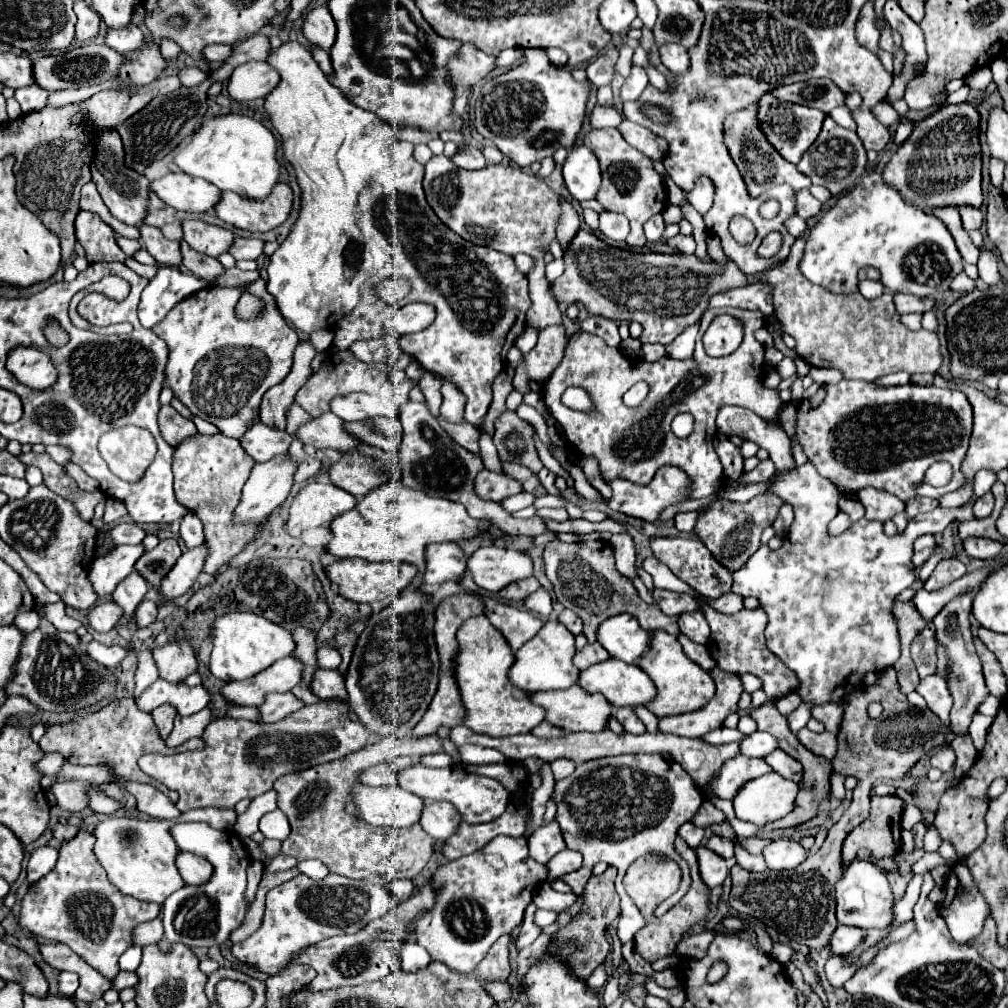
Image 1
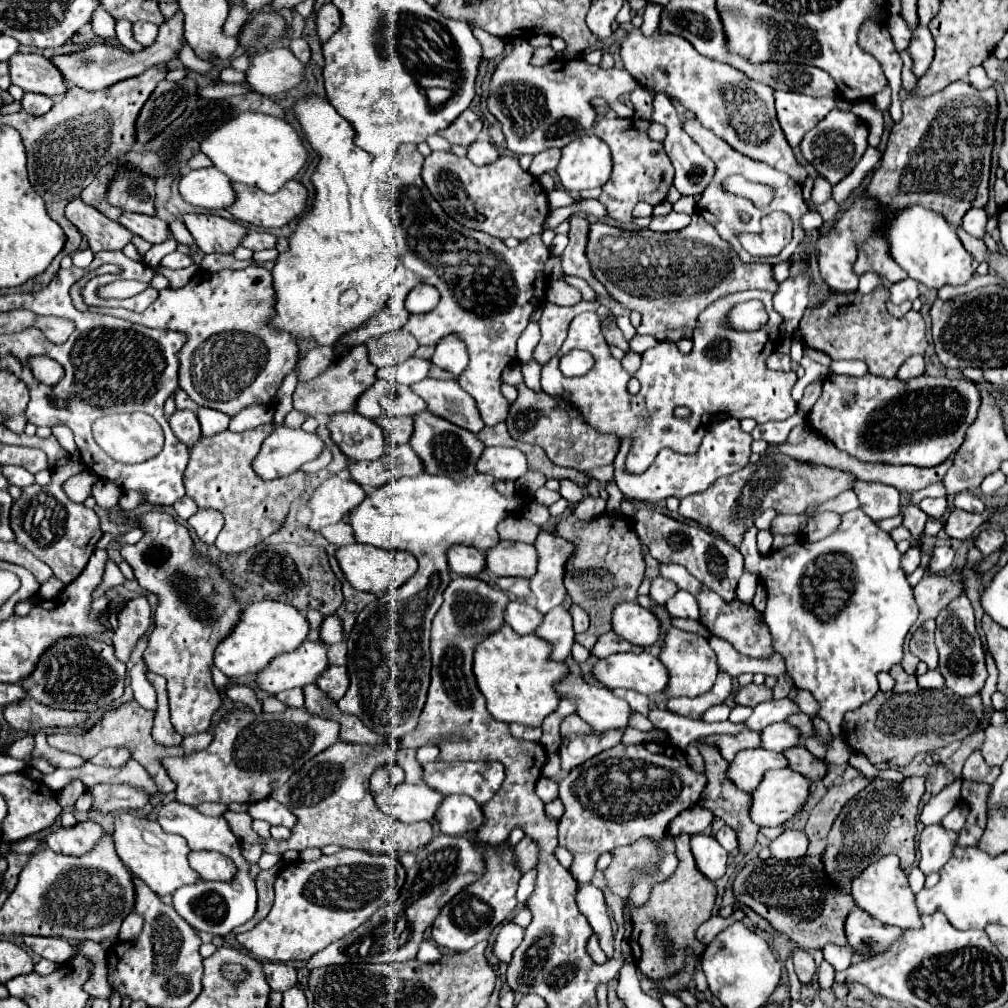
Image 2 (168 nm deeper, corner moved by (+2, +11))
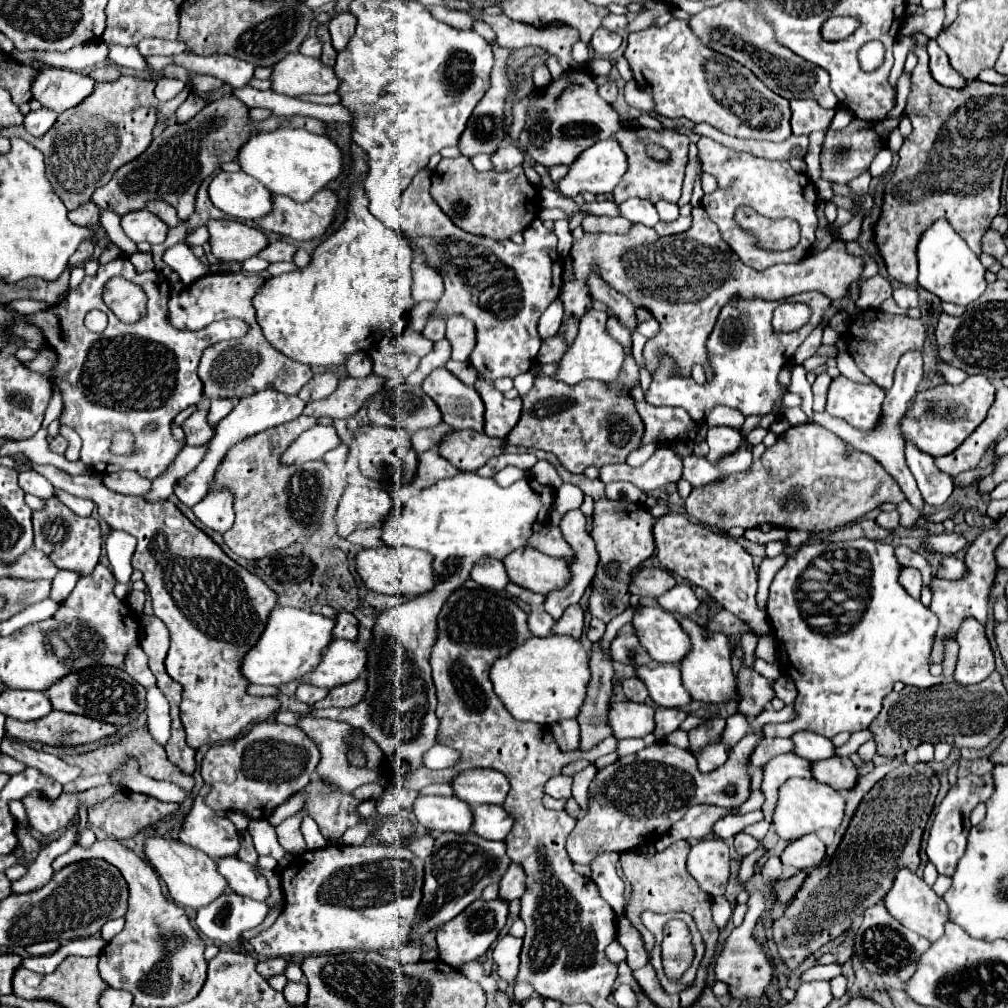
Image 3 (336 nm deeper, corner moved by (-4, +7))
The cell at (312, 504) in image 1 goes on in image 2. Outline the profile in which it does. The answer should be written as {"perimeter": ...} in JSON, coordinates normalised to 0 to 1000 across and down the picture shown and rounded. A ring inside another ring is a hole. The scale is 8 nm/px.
{"perimeter":[[[326,472],[320,476],[313,488],[307,492],[309,516],[305,522],[316,526],[320,522],[340,516],[350,504],[354,504],[362,494],[360,484],[350,476],[338,476],[336,472]]]}

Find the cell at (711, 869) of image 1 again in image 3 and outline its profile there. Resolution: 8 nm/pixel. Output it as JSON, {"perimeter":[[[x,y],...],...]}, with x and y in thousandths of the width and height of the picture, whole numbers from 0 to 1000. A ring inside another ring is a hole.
{"perimeter":[[[697,831],[686,839],[682,863],[693,881],[705,889],[719,885],[723,873],[723,841],[715,831]]]}

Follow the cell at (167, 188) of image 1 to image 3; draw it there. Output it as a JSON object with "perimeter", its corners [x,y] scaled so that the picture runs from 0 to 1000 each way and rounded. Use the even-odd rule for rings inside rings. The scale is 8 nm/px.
{"perimeter":[[[217,171],[207,185],[209,200],[225,214],[253,218],[271,210],[271,190],[243,171]]]}

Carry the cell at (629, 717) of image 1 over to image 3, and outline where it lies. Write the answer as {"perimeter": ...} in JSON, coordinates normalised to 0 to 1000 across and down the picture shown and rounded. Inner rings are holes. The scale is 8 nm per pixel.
{"perimeter":[[[620,673],[616,677],[616,681],[618,681],[622,694],[626,694],[626,696],[640,696],[640,692],[644,690],[640,679],[634,673]]]}

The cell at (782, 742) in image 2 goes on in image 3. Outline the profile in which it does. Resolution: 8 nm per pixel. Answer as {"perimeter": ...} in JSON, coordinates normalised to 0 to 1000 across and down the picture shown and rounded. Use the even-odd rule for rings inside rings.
{"perimeter":[[[791,726],[787,730],[789,736],[789,748],[811,756],[811,754],[820,754],[828,750],[828,740],[822,732],[807,726]]]}

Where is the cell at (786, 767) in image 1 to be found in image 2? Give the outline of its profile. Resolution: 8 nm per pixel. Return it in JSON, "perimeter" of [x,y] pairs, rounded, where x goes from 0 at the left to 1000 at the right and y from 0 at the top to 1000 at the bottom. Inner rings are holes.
{"perimeter":[[[787,740],[785,744],[777,746],[777,750],[783,756],[783,762],[801,770],[801,774],[813,774],[818,770],[820,760],[816,756],[813,756],[803,744],[799,744],[797,740]]]}

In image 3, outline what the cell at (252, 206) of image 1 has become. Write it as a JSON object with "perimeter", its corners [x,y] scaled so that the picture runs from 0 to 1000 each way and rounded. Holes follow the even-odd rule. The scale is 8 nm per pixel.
{"perimeter":[[[324,187],[318,188],[318,190],[314,190],[307,200],[291,200],[285,194],[273,194],[273,206],[271,206],[271,210],[265,212],[265,214],[261,214],[261,216],[255,216],[253,220],[261,228],[269,228],[273,232],[287,234],[291,238],[313,238],[313,236],[318,236],[324,230],[324,226],[332,218],[334,206],[336,206],[336,196],[334,196],[332,190],[328,190]]]}

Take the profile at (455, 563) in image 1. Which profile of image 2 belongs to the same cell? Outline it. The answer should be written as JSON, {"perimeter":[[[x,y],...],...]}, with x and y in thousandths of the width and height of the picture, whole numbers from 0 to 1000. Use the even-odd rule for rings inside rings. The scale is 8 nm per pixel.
{"perimeter":[[[451,540],[443,546],[443,560],[449,569],[473,571],[477,565],[481,565],[481,550],[469,542]]]}

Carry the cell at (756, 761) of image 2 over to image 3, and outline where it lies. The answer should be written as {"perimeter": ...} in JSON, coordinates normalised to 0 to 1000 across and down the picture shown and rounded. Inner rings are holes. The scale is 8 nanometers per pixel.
{"perimeter":[[[775,748],[771,752],[767,752],[759,762],[757,762],[757,786],[759,786],[759,798],[757,798],[757,806],[759,806],[759,813],[765,815],[767,812],[767,804],[771,800],[771,788],[773,782],[779,774],[793,770],[793,772],[807,772],[805,766],[805,756],[791,750],[791,748]]]}

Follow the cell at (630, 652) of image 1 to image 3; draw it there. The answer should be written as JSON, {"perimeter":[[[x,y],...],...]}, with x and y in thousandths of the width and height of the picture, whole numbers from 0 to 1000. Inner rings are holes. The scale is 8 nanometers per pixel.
{"perimeter":[[[636,601],[630,607],[628,621],[632,625],[636,641],[652,657],[674,661],[676,653],[680,653],[680,649],[684,647],[684,629],[680,629],[668,609],[660,607],[654,601]]]}

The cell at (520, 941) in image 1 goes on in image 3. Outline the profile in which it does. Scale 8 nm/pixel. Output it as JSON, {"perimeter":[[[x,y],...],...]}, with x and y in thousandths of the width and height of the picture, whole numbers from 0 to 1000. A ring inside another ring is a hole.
{"perimeter":[[[499,929],[491,942],[489,942],[489,952],[493,956],[493,968],[501,972],[503,976],[509,976],[511,968],[515,966],[515,944],[517,944],[517,931],[509,929]]]}

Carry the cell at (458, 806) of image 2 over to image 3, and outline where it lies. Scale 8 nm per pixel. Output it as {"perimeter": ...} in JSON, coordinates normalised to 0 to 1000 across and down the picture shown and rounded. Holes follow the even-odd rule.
{"perimeter":[[[477,798],[469,804],[469,825],[483,833],[501,833],[509,821],[509,812],[501,806],[499,800]]]}

